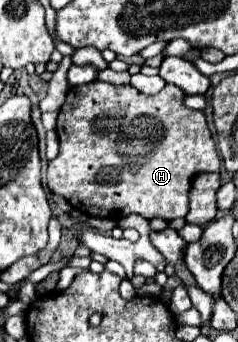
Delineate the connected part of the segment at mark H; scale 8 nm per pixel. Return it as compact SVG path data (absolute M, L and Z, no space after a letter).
M103 81L71 87L57 117L57 135L61 141L59 155L49 161L47 169L51 193L65 197L73 209L91 217L121 219L131 213L147 219L163 217L169 221L185 217L189 211L187 191L191 179L205 171L219 171L221 157L205 113L185 107L183 97L185 93L175 85L165 85L151 97L135 91L131 85L111 85Z

